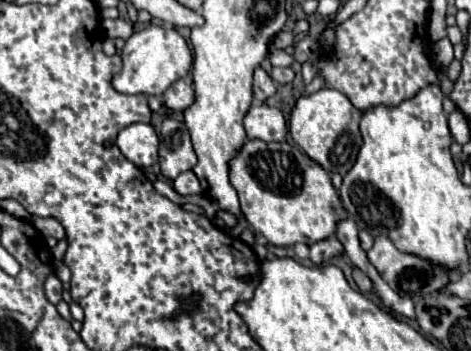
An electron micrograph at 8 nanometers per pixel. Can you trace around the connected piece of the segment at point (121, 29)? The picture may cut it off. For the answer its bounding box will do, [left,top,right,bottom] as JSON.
[101,18,133,40]

